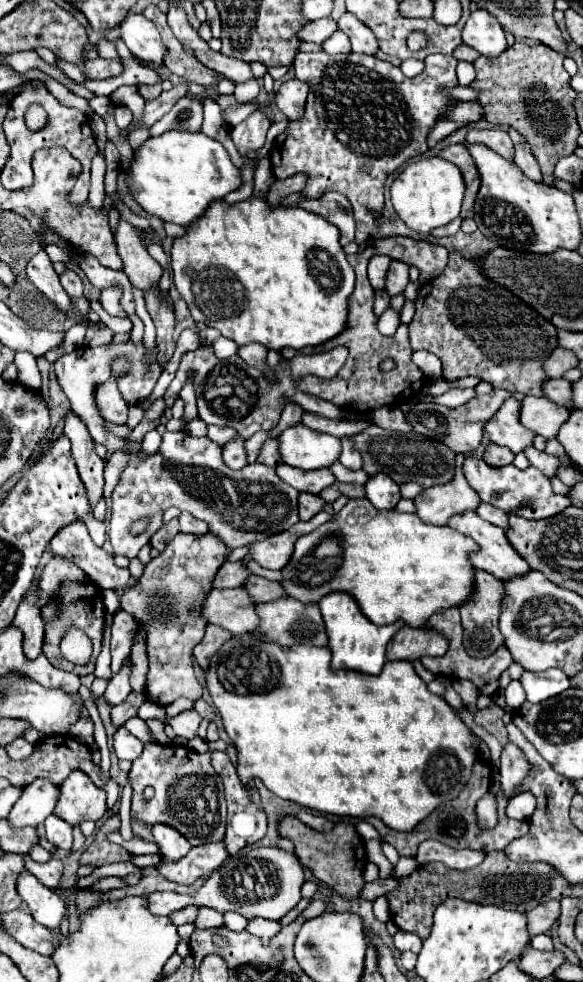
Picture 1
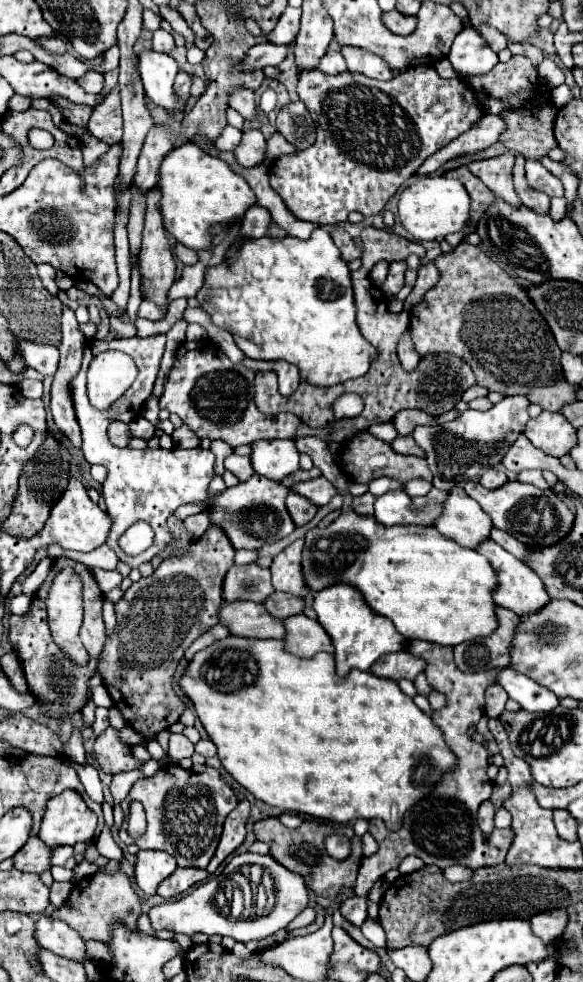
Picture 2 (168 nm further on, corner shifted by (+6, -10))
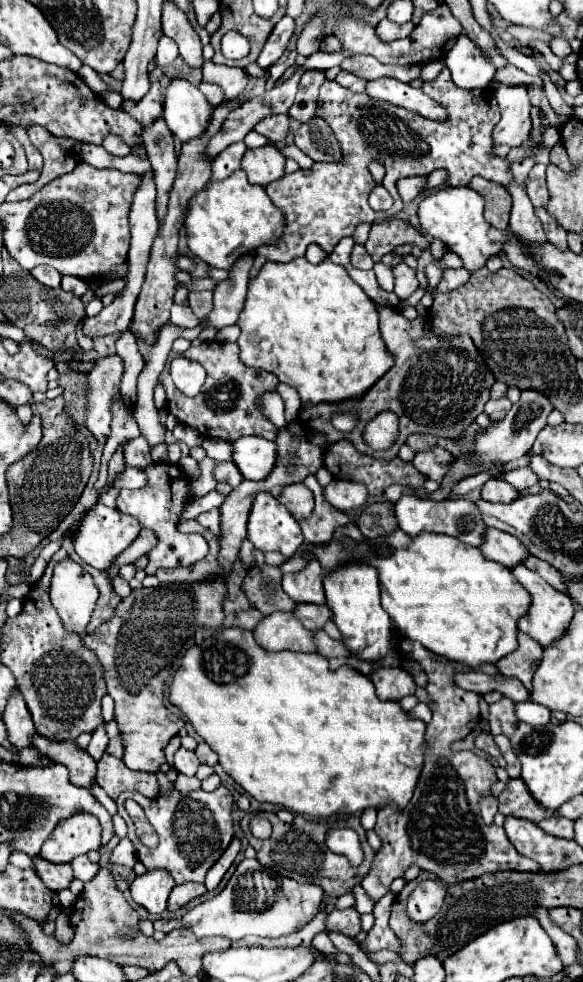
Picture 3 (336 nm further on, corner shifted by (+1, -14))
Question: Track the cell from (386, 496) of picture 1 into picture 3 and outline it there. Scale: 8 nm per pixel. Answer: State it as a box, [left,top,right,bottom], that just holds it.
[395,497,487,547]

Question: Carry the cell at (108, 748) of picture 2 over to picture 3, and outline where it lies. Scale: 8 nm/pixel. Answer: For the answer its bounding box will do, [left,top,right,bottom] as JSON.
[97,753,159,801]

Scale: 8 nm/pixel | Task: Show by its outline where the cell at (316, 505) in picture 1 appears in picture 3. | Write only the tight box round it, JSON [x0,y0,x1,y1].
[277,485,313,519]

